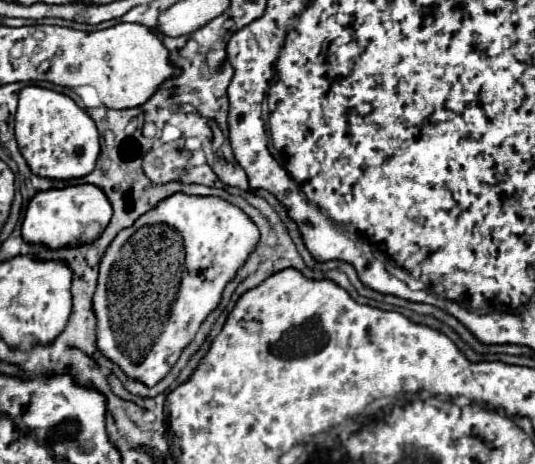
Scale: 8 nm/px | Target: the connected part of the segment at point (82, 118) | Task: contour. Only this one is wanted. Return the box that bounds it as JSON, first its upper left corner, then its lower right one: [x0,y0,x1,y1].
[16,86,100,180]

